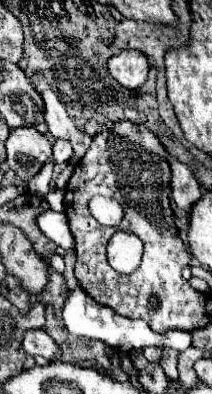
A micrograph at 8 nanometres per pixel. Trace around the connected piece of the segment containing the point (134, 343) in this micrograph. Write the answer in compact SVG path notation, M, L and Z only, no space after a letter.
M81 287L71 291L69 299L65 301L63 321L71 335L99 339L121 353L127 353L131 349L145 349L145 347L161 347L161 349L177 349L177 351L185 351L191 347L191 335L187 331L163 331L163 335L159 335L151 331L151 327L143 319L127 319L115 313L111 307L95 303Z

